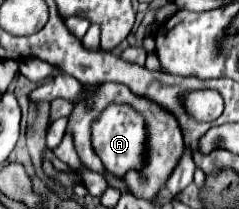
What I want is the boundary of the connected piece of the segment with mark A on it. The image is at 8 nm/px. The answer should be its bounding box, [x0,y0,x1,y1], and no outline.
[91,103,147,177]

